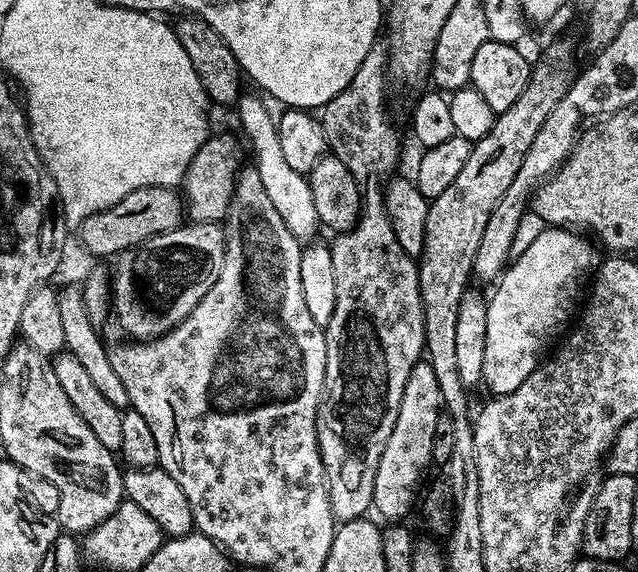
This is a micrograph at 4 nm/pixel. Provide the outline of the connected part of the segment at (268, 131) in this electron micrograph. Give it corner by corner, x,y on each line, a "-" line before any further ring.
242,95
235,111
241,115
241,124
245,127
245,136
249,139
254,154
257,155
255,167
259,178
263,178
263,187
267,190
267,198
271,198
275,210
279,210
279,218
283,218
287,230
291,230
291,234
297,237
299,241
308,241
310,232
319,228
317,217
313,213
312,192
309,189
308,179
287,166
280,145
278,121
274,114
272,116
265,109
264,102
260,100
262,97
257,96

